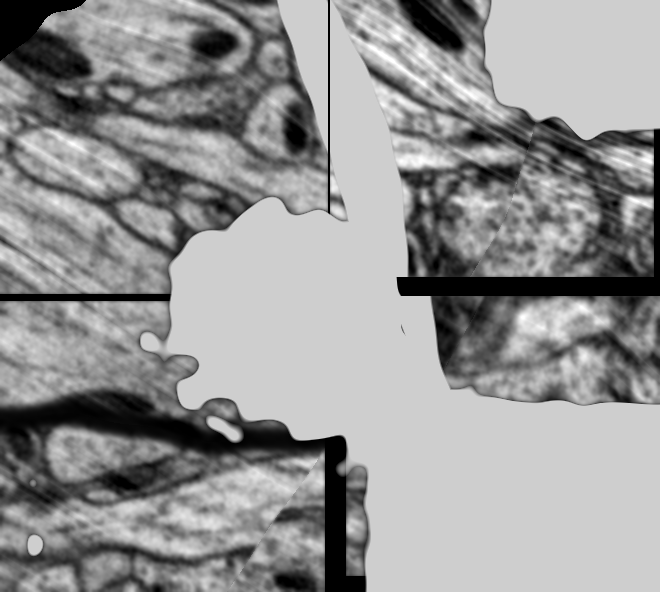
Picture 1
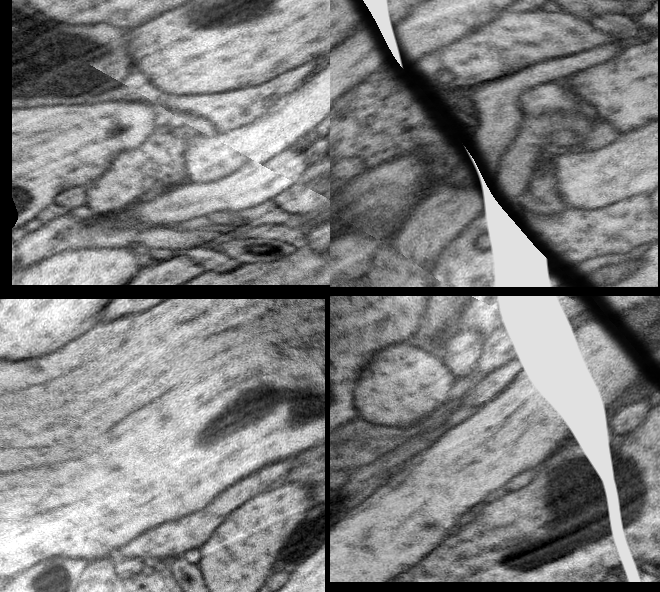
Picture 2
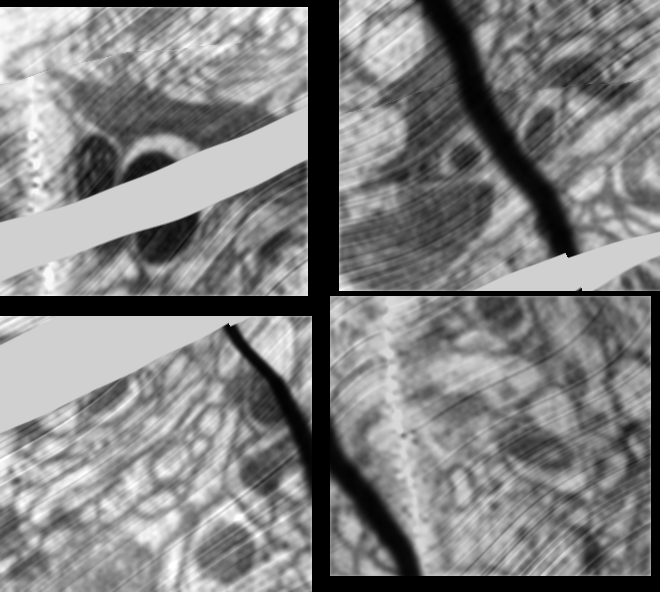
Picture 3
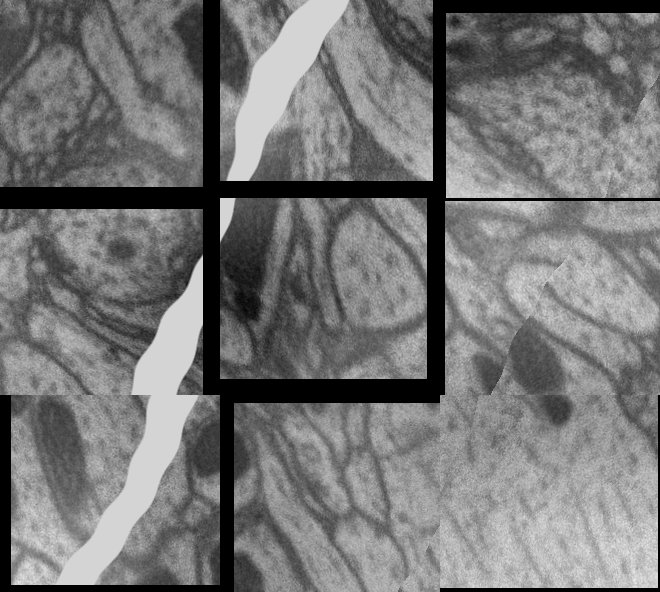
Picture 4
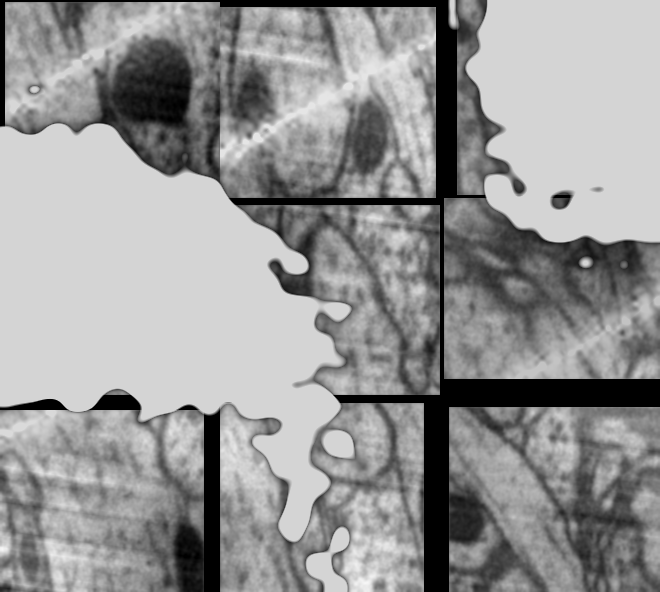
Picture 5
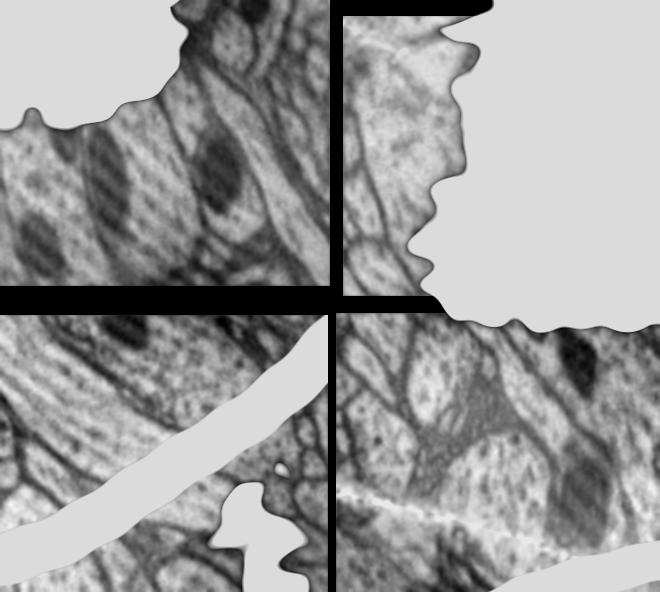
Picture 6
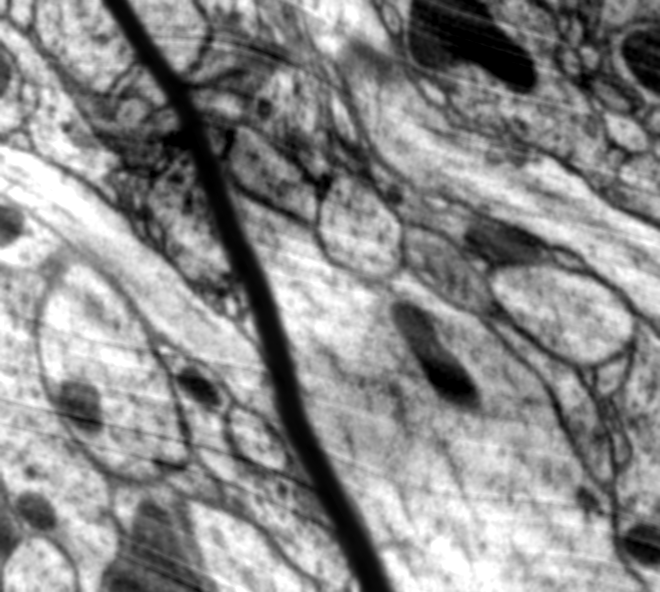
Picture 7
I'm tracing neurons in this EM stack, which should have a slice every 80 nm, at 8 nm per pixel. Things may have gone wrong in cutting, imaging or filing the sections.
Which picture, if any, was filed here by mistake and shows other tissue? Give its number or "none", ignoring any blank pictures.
3

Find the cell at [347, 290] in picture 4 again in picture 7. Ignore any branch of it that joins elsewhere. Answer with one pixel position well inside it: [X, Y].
[358, 230]

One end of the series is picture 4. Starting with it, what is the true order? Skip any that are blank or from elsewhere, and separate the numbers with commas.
4, 6, 1, 2, 7, 5

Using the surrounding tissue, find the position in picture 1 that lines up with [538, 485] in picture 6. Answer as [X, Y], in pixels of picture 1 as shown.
[514, 258]

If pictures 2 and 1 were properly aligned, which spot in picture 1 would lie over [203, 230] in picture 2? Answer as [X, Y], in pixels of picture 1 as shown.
[204, 203]

